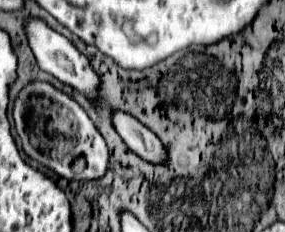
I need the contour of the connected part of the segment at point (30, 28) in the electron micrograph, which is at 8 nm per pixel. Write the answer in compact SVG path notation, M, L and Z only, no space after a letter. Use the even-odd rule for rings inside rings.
M25 17L23 19L23 29L25 29L25 37L27 37L27 43L37 59L37 65L51 73L53 77L57 77L61 83L67 83L71 87L75 87L77 91L85 93L89 99L99 99L99 75L91 69L89 61L85 55L81 55L75 45L63 37L61 33L53 31L43 19L37 19L37 17Z

